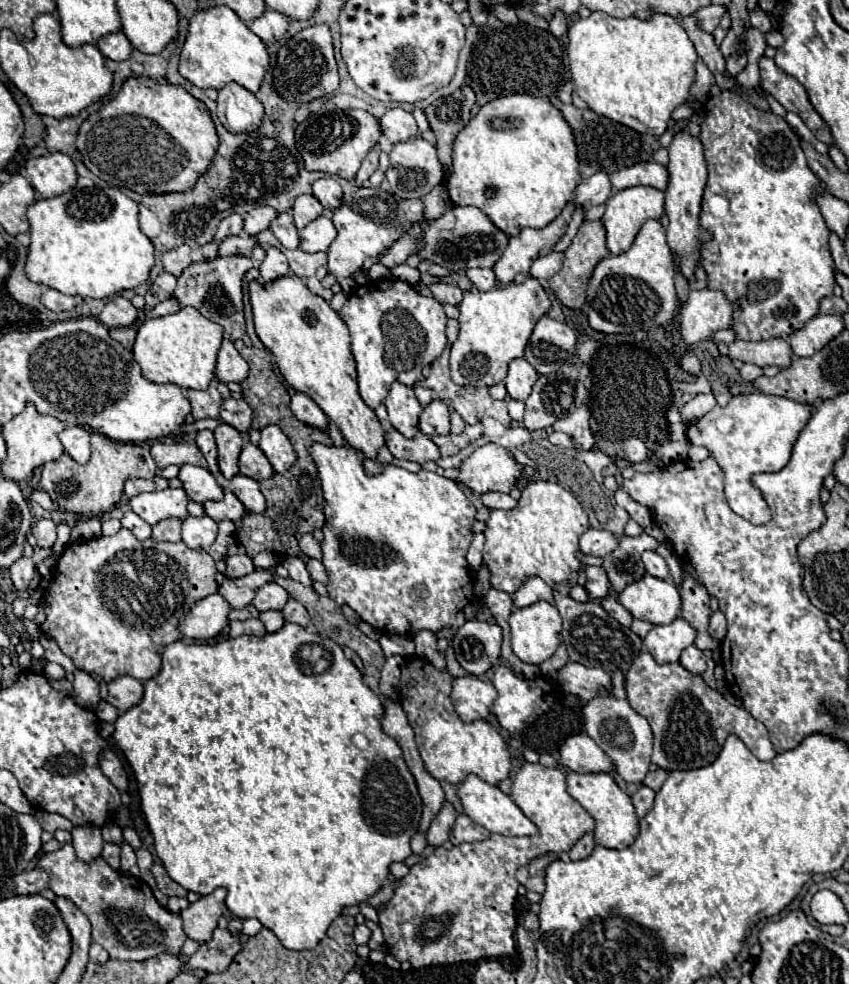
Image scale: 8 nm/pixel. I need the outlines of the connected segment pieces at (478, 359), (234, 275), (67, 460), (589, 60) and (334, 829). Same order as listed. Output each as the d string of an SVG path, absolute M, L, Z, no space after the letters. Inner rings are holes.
M527 277L523 283L509 283L503 289L465 291L459 311L459 337L451 347L451 379L459 385L491 387L507 375L507 365L515 357L523 357L525 345L537 321L551 309L547 287L541 279Z
M233 255L223 259L213 259L209 263L191 263L183 275L177 279L177 289L173 297L179 299L183 307L191 305L199 313L203 313L207 319L219 323L225 329L225 339L237 341L245 335L245 317L243 317L243 277L253 267L251 259Z
M93 433L93 455L87 465L79 465L69 455L49 461L41 469L41 487L49 493L51 501L59 505L63 511L71 511L77 515L99 515L111 511L121 495L123 485L131 477L153 479L157 471L155 461L149 455L149 447L135 445L135 443L119 443L111 441L101 433Z
M591 13L587 19L575 19L567 35L569 67L575 81L577 95L599 115L605 115L639 133L663 135L671 111L683 105L689 97L689 87L695 81L697 53L681 23L665 13L651 13L649 19L639 17L611 17L607 13Z
M285 623L283 629L279 629L277 633L267 633L265 637L247 637L247 635L241 635L237 639L225 639L225 641L219 641L219 643L205 643L205 645L185 645L183 641L175 641L171 645L165 647L163 651L163 667L161 671L151 677L147 683L145 683L145 693L143 693L143 699L139 705L131 707L129 711L125 711L123 715L119 715L119 719L115 721L115 733L113 733L113 739L115 743L121 747L121 751L125 753L137 781L139 781L139 795L141 795L141 809L145 813L145 819L149 823L149 829L153 833L153 839L155 839L155 849L157 849L157 855L159 859L163 861L163 867L167 869L169 877L173 881L177 881L183 889L187 891L195 891L199 895L209 895L213 893L217 887L225 887L227 889L227 909L237 915L239 919L259 919L263 927L271 929L277 939L281 941L281 945L285 949L295 949L295 951L301 951L301 949L313 949L327 933L331 921L341 913L343 907L349 907L349 905L359 905L367 899L371 899L381 887L383 887L383 881L387 879L389 875L389 865L393 861L403 861L411 855L411 847L409 847L409 837L417 831L415 829L415 819L417 819L417 827L419 827L419 819L421 819L421 797L417 793L417 785L415 785L415 779L413 775L409 773L403 757L401 757L401 747L397 745L395 739L389 739L389 735L383 733L381 729L381 717L385 713L385 707L383 707L383 701L377 693L373 693L365 683L363 683L363 675L361 671L353 665L353 661L349 661L345 655L343 655L343 649L331 641L329 637L319 637L319 635L311 635L307 633L301 625L295 625L295 623Z

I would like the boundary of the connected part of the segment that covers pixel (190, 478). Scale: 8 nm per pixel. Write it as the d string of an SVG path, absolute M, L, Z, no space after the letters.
M183 465L179 471L179 479L183 481L183 489L187 491L191 501L203 503L207 499L209 501L223 499L223 487L209 469L197 465Z

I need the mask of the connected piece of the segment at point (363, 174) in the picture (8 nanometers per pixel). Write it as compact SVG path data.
M379 145L367 155L367 159L363 161L363 165L361 165L361 169L359 169L359 173L357 173L357 177L355 177L355 183L357 183L357 187L363 187L365 185L365 181L377 171L377 167L379 167L379 159L377 159L377 155L379 155Z

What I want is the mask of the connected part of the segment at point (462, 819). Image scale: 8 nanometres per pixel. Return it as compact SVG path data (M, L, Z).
M459 815L455 821L455 827L451 831L451 843L459 845L459 843L475 843L475 841L483 841L485 837L489 837L489 833L485 833L485 829L481 825L473 825L473 821L467 815Z

